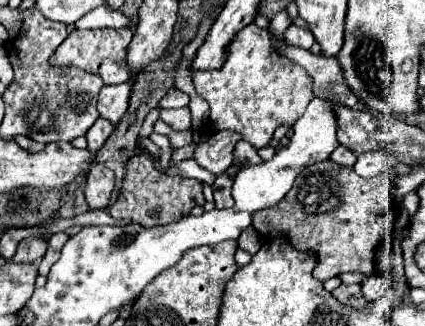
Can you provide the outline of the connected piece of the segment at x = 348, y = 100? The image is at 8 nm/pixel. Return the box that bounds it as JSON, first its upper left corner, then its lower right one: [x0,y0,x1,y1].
[279,45,359,107]

